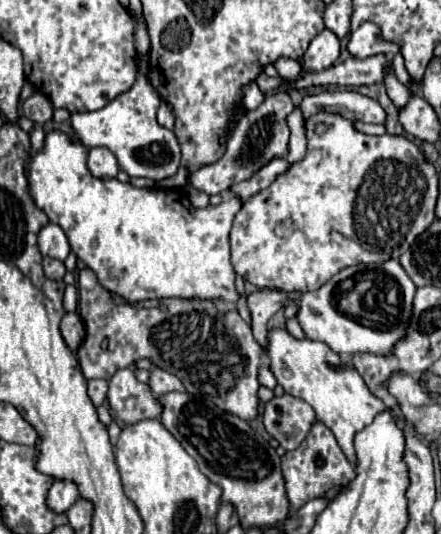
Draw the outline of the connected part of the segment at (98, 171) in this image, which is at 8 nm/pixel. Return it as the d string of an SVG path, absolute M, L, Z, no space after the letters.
M91 148L87 156L87 168L95 178L115 178L119 172L117 158L107 148Z

